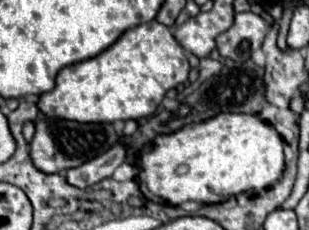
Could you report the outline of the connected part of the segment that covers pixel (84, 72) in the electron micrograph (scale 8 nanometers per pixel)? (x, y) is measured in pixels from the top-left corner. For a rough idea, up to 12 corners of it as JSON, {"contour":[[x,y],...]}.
{"contour":[[152,20],[62,68],[48,118],[140,120],[186,82],[186,54]]}

